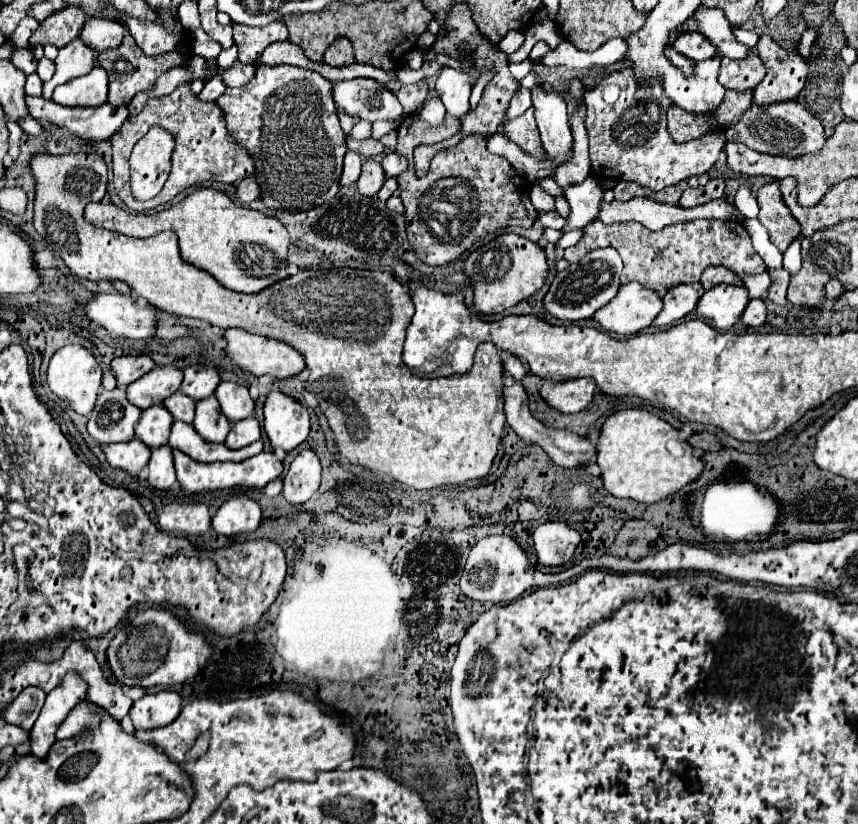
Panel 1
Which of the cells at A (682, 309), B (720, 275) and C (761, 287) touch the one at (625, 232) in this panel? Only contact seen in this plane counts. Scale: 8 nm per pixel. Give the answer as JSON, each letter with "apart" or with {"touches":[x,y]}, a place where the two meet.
{"A":{"touches":[679,284]},"B":{"touches":[717,265]},"C":{"touches":[751,274]}}

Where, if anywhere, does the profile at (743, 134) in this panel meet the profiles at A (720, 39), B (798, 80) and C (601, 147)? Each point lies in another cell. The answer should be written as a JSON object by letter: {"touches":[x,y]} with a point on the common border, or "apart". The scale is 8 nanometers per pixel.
{"A":"apart","B":{"touches":[773,103]},"C":{"touches":[725,134]}}

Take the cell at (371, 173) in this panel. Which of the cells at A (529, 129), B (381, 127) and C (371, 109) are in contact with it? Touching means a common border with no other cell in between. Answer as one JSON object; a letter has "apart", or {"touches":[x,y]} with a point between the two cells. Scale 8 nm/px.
{"A":"apart","B":"apart","C":"apart"}

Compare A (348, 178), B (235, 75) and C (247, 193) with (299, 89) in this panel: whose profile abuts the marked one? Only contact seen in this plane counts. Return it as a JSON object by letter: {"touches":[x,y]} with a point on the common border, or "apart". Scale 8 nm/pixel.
{"A":{"touches":[342,167]},"B":{"touches":[247,82]},"C":{"touches":[258,184]}}

